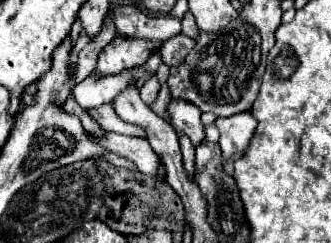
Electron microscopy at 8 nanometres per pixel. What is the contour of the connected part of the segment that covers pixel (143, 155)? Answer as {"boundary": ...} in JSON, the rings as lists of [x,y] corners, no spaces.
{"boundary":[[[105,133],[103,137],[97,137],[97,139],[109,151],[129,157],[139,167],[141,173],[155,175],[155,171],[159,171],[159,163],[161,163],[159,155],[151,149],[147,139],[127,137],[127,135],[119,135],[119,133]]]}

